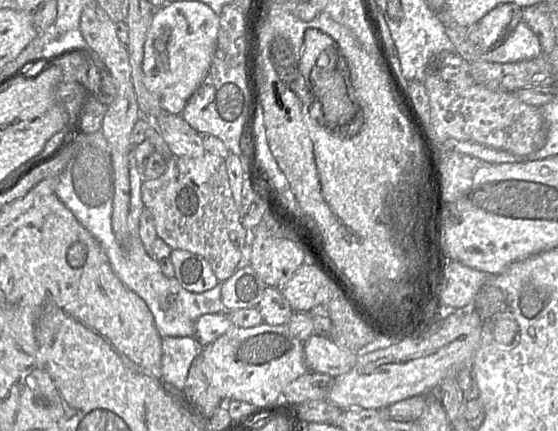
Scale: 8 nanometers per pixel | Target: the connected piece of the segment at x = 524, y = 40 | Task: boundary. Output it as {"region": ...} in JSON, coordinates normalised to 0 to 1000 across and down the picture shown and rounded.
{"region":[[[934,49],[916,79],[889,111],[864,123],[864,139],[884,146],[923,146],[971,128],[966,88]]]}

